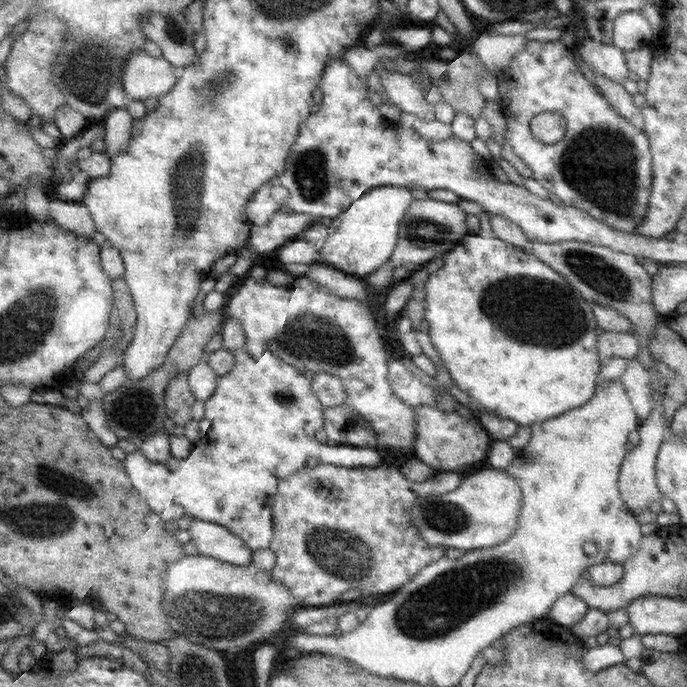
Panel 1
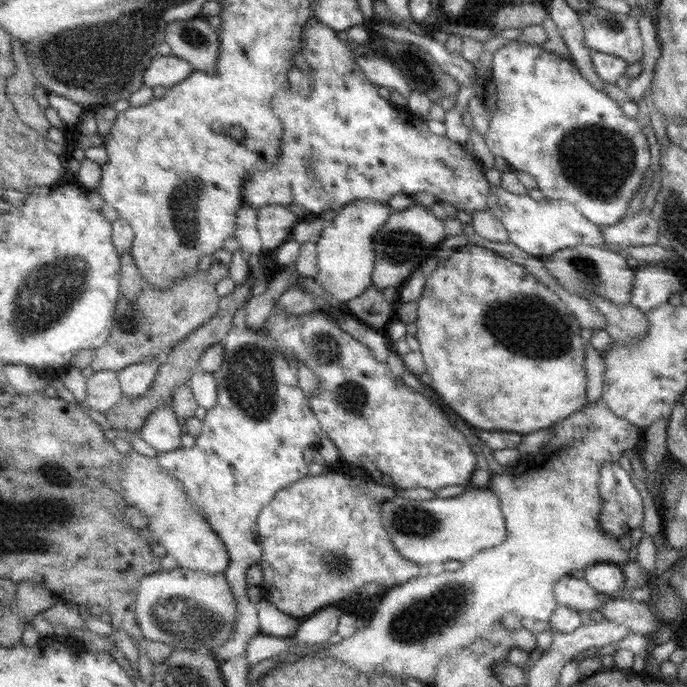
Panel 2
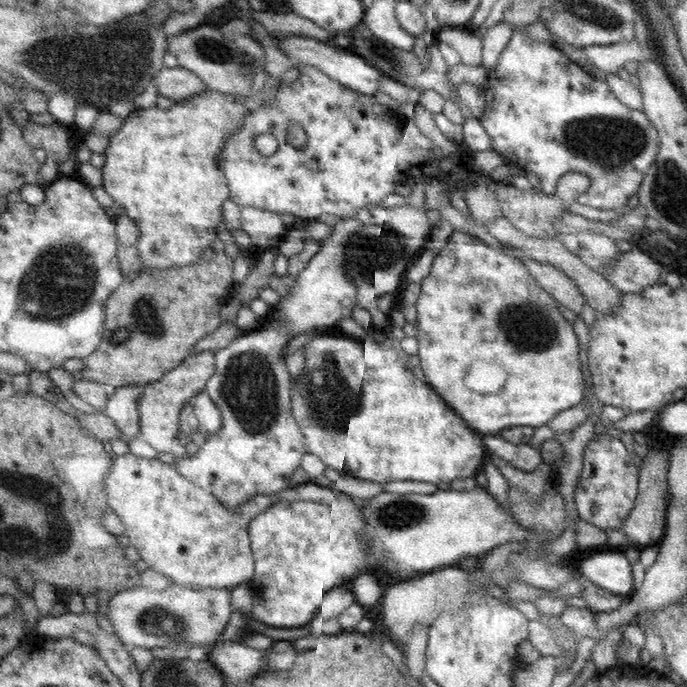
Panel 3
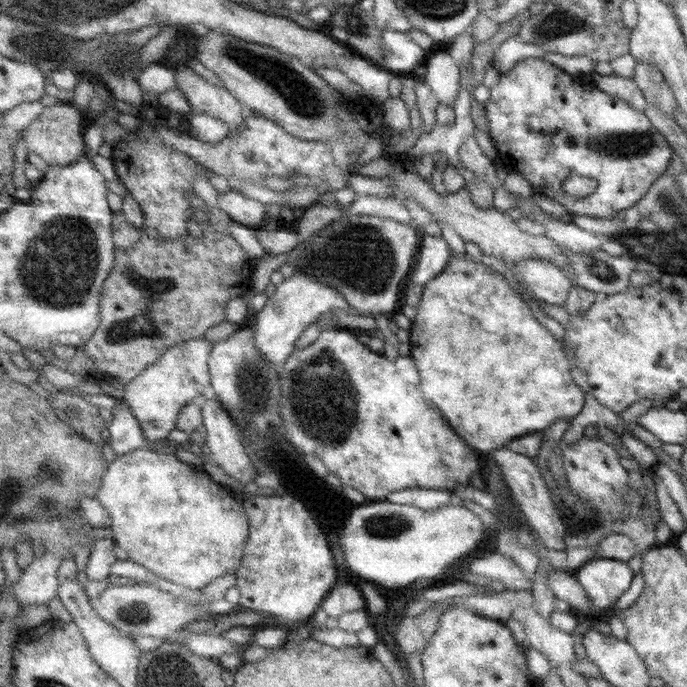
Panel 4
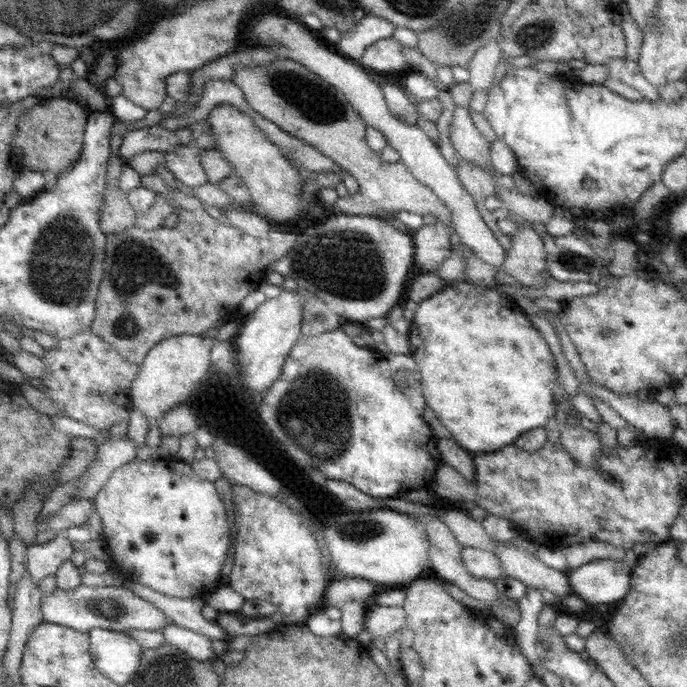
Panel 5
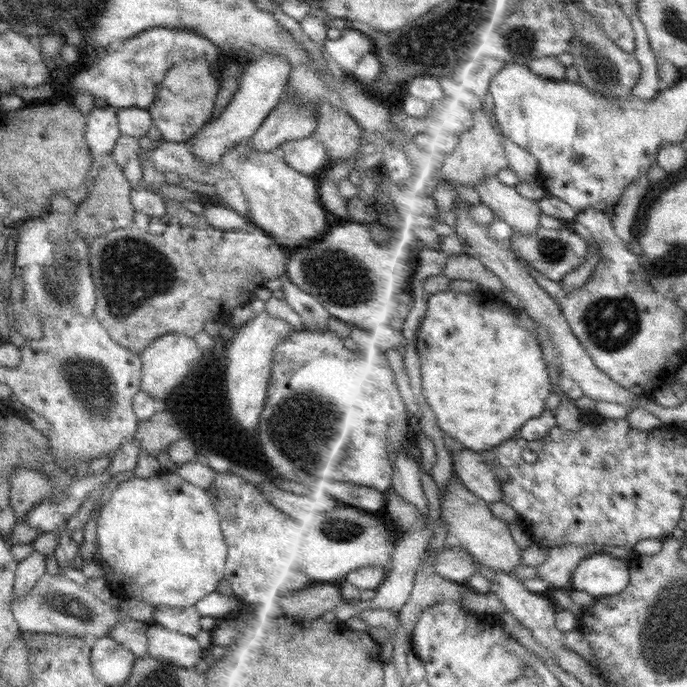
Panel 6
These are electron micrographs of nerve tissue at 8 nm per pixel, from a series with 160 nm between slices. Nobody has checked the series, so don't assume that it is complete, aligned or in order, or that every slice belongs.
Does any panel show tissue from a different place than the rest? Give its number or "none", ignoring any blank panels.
none

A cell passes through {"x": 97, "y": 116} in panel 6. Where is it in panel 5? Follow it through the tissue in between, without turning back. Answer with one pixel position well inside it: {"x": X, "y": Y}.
{"x": 44, "y": 270}

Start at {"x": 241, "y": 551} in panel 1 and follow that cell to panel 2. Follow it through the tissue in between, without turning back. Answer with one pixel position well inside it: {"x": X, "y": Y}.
{"x": 186, "y": 533}

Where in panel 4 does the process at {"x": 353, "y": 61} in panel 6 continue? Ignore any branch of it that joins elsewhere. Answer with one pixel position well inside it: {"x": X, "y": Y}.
{"x": 388, "y": 17}

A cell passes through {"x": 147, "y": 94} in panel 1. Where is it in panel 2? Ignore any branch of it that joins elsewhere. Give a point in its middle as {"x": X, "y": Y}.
{"x": 166, "y": 72}

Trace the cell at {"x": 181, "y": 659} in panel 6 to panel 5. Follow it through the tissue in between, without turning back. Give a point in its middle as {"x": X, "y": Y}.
{"x": 198, "y": 646}

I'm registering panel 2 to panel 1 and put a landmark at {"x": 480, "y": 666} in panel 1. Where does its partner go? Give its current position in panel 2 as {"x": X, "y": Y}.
{"x": 475, "y": 672}

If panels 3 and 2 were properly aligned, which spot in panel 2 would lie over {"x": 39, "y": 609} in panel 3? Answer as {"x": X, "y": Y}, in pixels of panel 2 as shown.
{"x": 41, "y": 601}

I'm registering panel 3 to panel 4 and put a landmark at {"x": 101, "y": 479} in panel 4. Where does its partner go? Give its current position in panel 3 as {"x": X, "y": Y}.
{"x": 99, "y": 487}

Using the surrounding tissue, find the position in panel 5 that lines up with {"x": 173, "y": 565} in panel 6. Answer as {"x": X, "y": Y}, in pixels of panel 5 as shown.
{"x": 175, "y": 560}

